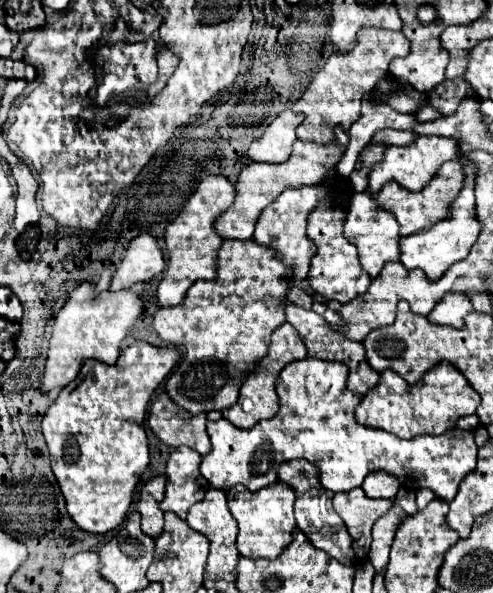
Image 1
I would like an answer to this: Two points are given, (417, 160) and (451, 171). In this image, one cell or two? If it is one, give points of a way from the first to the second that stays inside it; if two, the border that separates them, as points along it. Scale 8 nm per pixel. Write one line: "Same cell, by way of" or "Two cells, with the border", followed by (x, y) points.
Two cells, with the border (386, 184), (397, 182), (397, 184), (405, 187), (409, 192), (420, 192), (433, 179), (433, 176), (436, 176), (437, 170), (445, 162), (459, 158)

